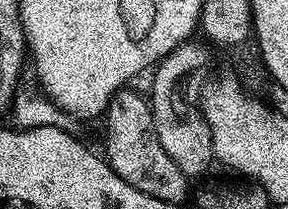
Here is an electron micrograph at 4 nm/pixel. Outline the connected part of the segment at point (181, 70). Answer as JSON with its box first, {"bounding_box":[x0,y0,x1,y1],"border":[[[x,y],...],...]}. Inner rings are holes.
{"bounding_box":[149,40,215,176],"border":[[[188,40],[176,50],[169,51],[154,67],[155,75],[151,78],[151,94],[149,101],[153,112],[153,124],[157,128],[157,140],[161,140],[161,148],[169,152],[173,164],[181,168],[188,176],[203,174],[213,166],[215,153],[213,140],[209,132],[209,124],[203,119],[202,109],[189,99],[183,98],[183,81],[194,70],[199,70],[207,62],[207,50],[198,46],[195,40]]]}

